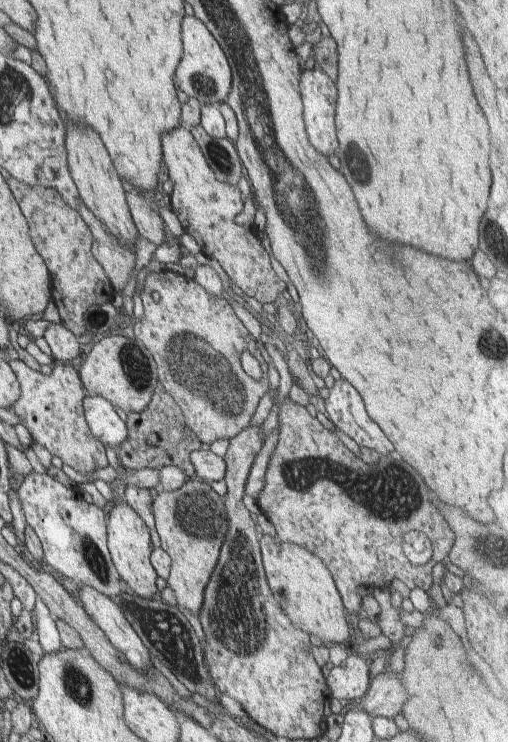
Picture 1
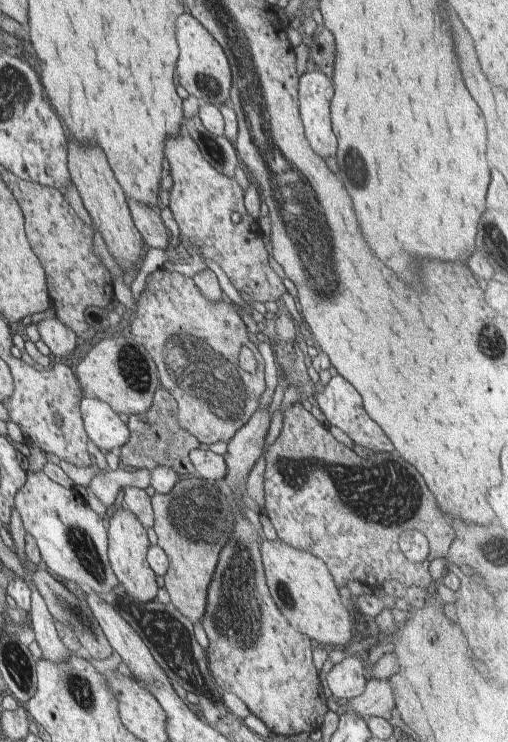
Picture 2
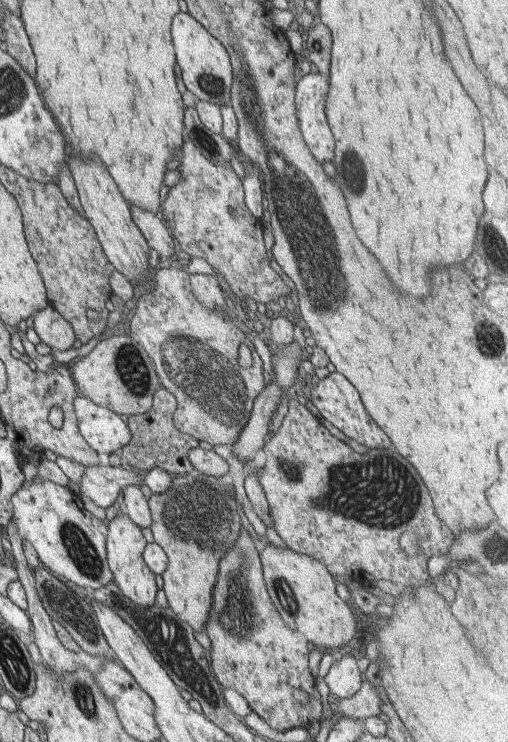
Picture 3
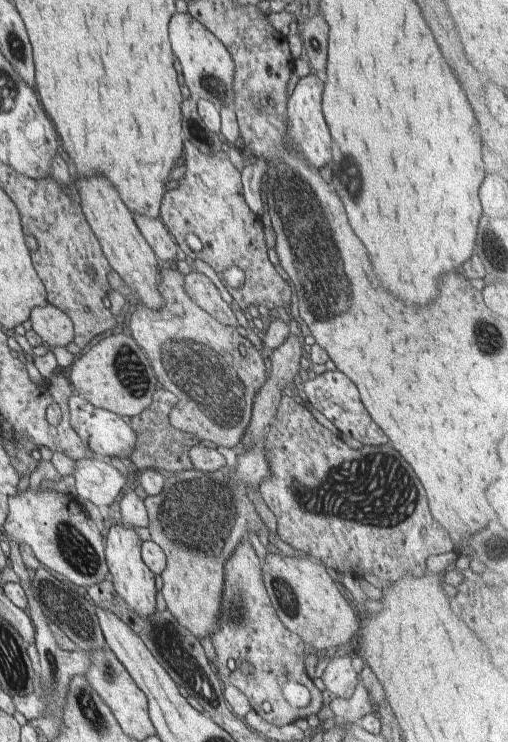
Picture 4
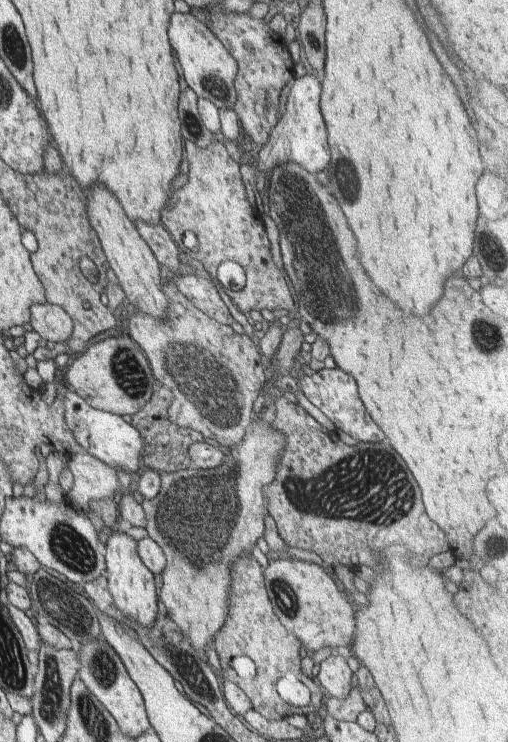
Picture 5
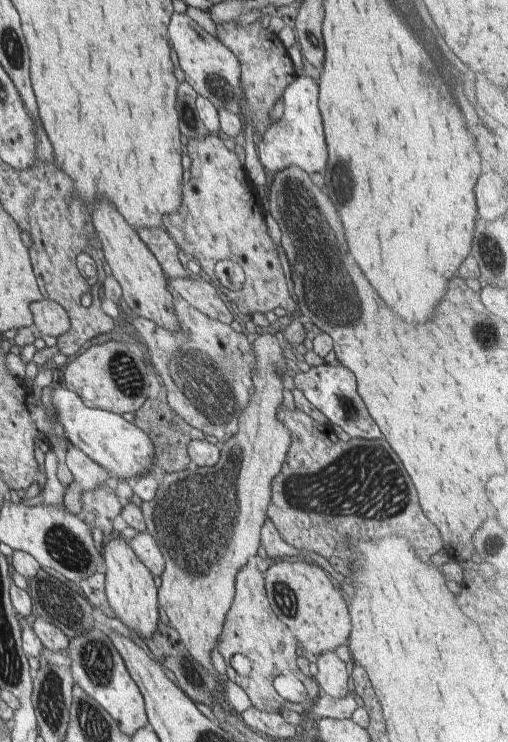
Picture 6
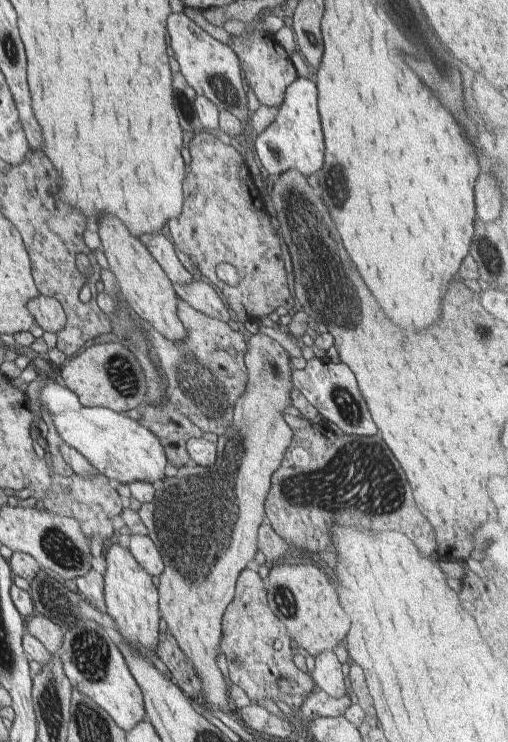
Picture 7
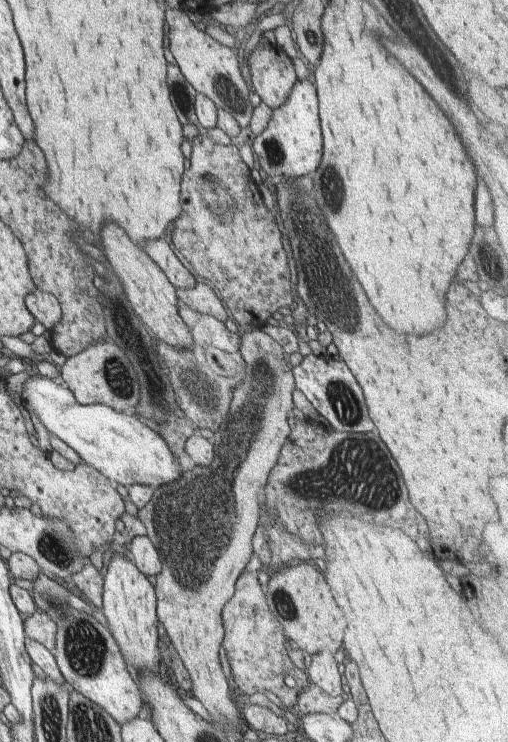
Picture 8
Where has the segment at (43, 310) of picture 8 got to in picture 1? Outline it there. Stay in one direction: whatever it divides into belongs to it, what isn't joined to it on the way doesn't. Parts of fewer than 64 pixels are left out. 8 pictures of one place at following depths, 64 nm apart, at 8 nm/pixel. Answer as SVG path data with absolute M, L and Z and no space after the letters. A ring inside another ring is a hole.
M52 323L43 337L53 352L54 362L73 364L81 359L82 345L78 343L77 336L70 329L66 329L63 324Z

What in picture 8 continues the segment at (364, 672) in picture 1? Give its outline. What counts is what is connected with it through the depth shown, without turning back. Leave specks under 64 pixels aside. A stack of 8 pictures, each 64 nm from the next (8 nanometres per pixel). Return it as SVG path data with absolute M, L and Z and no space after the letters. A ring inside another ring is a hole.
M320 651L311 655L312 663L307 668L308 681L318 685L328 696L340 697L342 690L342 670L338 667L338 662L334 659L334 654Z

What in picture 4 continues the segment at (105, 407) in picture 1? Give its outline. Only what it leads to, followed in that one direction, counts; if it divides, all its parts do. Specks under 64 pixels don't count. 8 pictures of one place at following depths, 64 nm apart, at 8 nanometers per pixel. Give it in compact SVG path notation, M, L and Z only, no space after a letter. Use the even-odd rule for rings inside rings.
M78 394L72 395L67 401L71 414L71 427L78 433L82 442L92 452L95 452L97 457L105 460L109 460L113 456L120 459L123 456L127 458L127 454L134 448L137 436L132 427L126 424L120 415L108 409L94 406Z

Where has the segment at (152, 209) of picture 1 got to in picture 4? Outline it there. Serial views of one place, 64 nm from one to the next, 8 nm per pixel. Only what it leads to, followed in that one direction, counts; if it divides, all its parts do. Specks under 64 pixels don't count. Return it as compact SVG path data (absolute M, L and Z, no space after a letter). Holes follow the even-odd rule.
M140 213L133 214L136 226L145 236L162 266L174 266L178 245L160 218L150 218Z

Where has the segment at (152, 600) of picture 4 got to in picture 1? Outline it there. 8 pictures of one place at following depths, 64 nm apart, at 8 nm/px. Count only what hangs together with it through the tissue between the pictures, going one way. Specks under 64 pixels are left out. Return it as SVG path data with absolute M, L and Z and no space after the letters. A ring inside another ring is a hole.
M124 500L115 503L108 516L107 547L113 565L122 580L134 590L135 594L145 599L158 597L156 588L157 572L151 563L151 554L155 549L150 541L150 529L142 517Z

